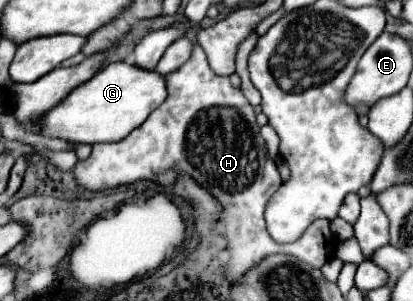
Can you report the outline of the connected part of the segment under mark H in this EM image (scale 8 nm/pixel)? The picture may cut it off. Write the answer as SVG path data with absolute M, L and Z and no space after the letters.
M198 44L194 46L194 56L178 68L178 72L166 74L166 82L168 98L142 126L118 142L94 144L92 154L74 166L78 184L88 190L114 188L136 180L172 184L176 174L184 172L226 208L222 224L230 252L230 268L226 270L228 282L238 280L238 276L244 276L254 264L258 264L258 260L262 260L262 256L274 252L298 256L314 268L320 268L332 252L334 234L328 220L316 220L302 238L292 244L274 242L266 230L264 208L280 188L282 178L266 152L266 142L260 136L254 108L244 94L230 84L228 76L212 72L206 54Z

